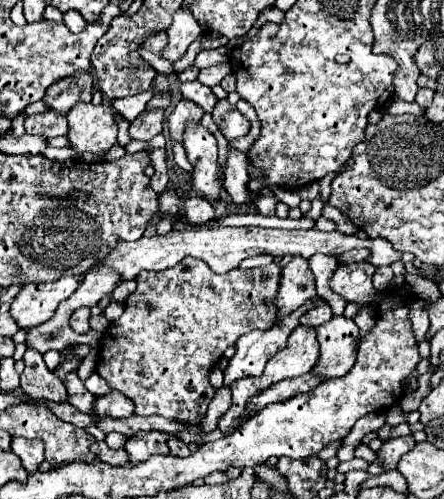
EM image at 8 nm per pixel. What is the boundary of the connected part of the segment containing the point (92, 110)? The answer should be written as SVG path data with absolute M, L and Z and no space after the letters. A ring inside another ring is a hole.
M77 103L67 113L69 147L77 153L107 153L117 143L113 105Z

